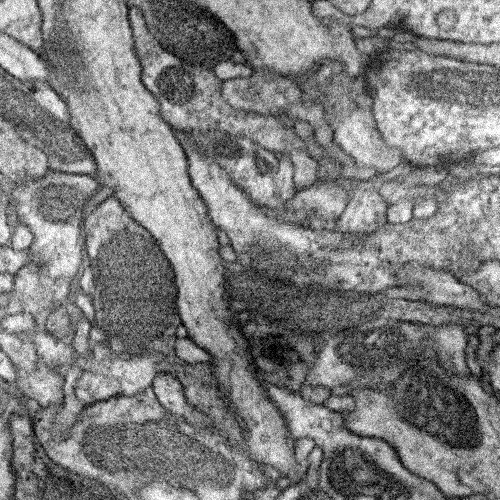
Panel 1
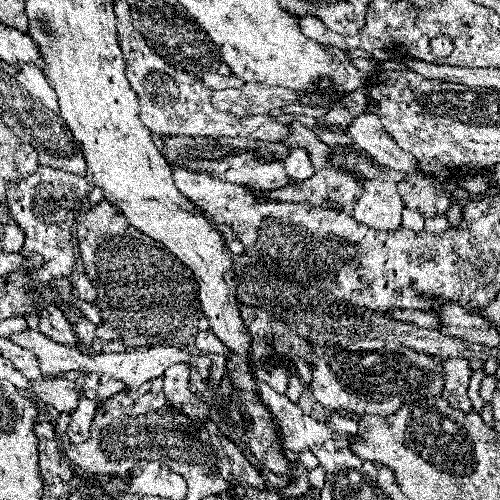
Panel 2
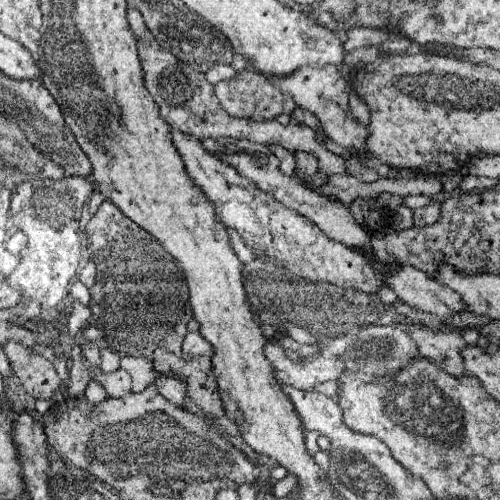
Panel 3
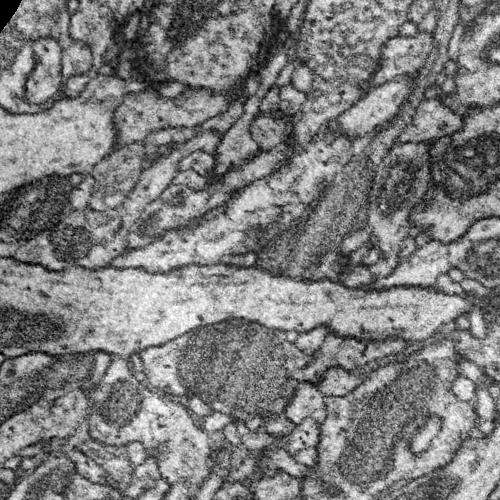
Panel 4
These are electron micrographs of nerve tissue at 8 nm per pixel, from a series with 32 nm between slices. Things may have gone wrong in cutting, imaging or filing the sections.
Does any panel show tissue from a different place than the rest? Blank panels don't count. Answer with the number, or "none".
none

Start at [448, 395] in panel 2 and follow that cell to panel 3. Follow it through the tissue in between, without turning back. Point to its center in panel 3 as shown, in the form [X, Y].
[445, 348]

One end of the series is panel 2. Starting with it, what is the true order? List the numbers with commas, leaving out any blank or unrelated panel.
2, 1, 4, 3

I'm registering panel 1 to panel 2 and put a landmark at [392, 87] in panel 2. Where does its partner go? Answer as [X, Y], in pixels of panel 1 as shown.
[394, 70]

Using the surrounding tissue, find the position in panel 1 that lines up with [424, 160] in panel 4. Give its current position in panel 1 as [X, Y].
[410, 357]

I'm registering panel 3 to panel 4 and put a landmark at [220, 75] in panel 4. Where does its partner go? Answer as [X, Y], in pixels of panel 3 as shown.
[392, 143]

